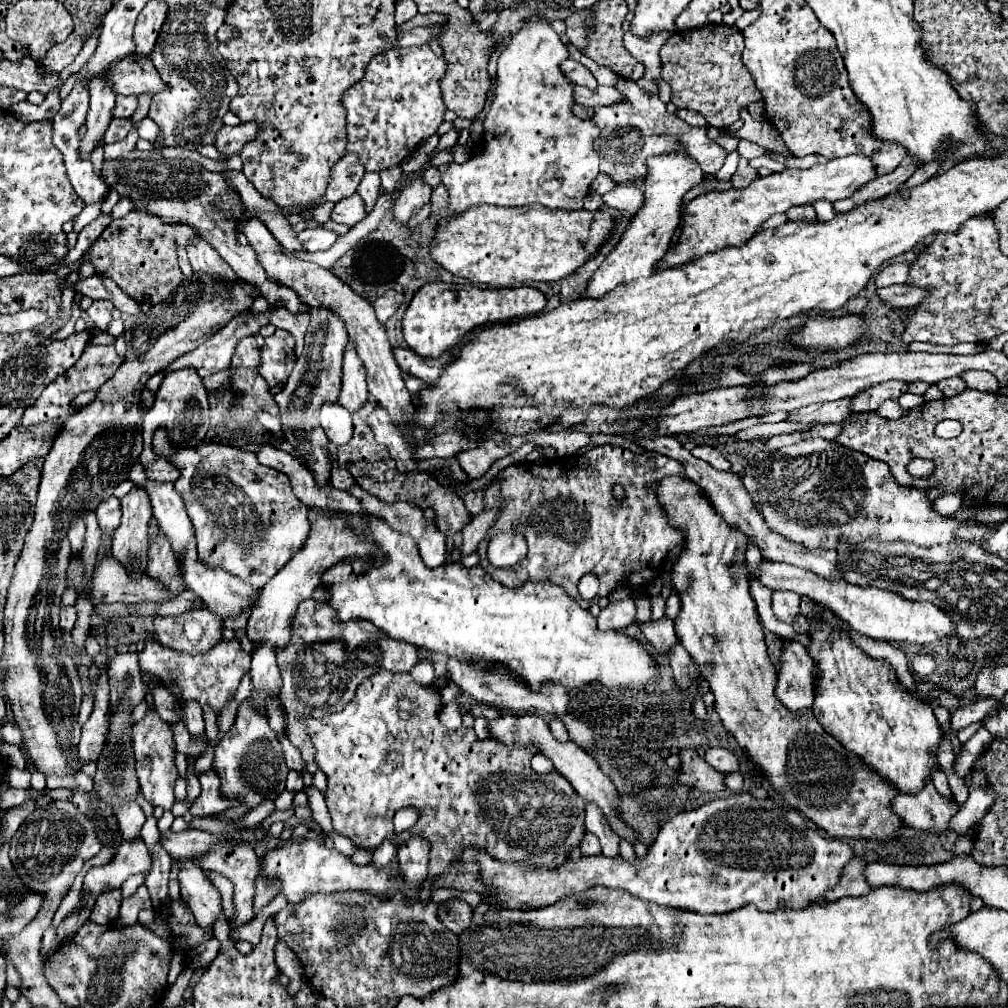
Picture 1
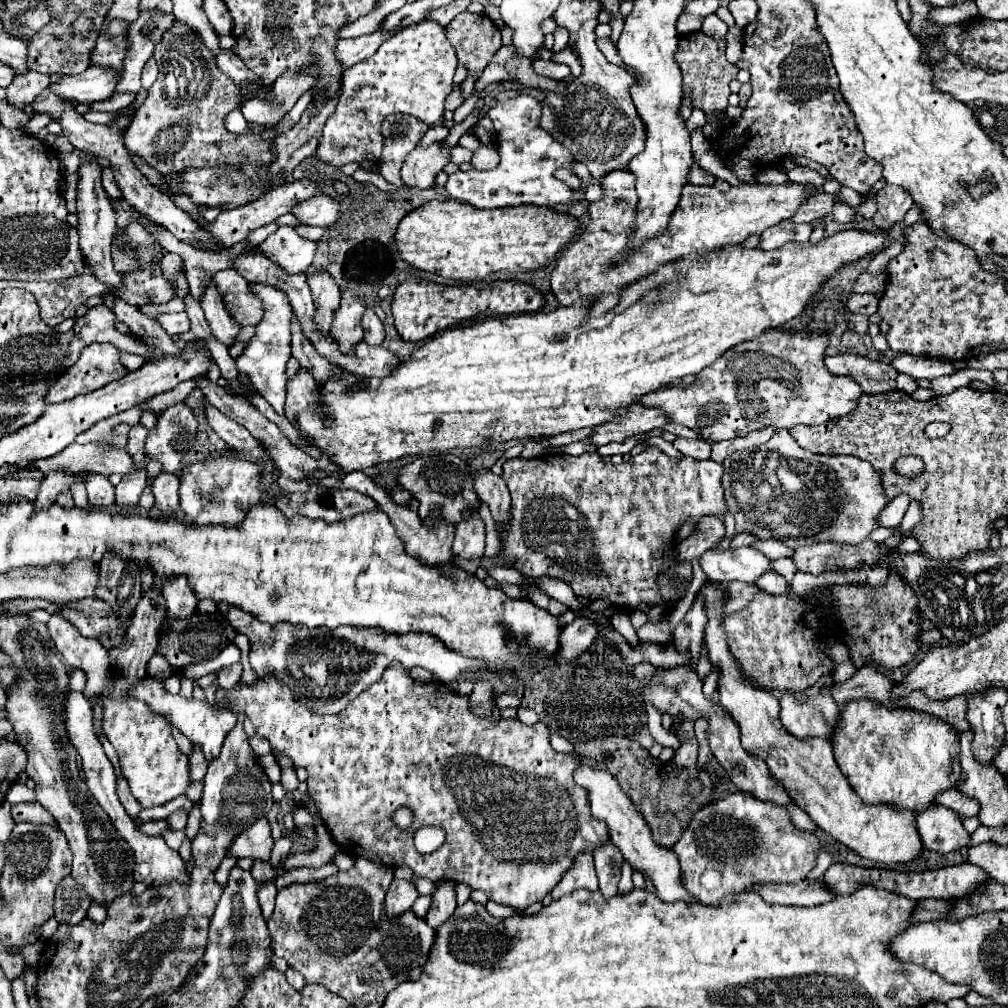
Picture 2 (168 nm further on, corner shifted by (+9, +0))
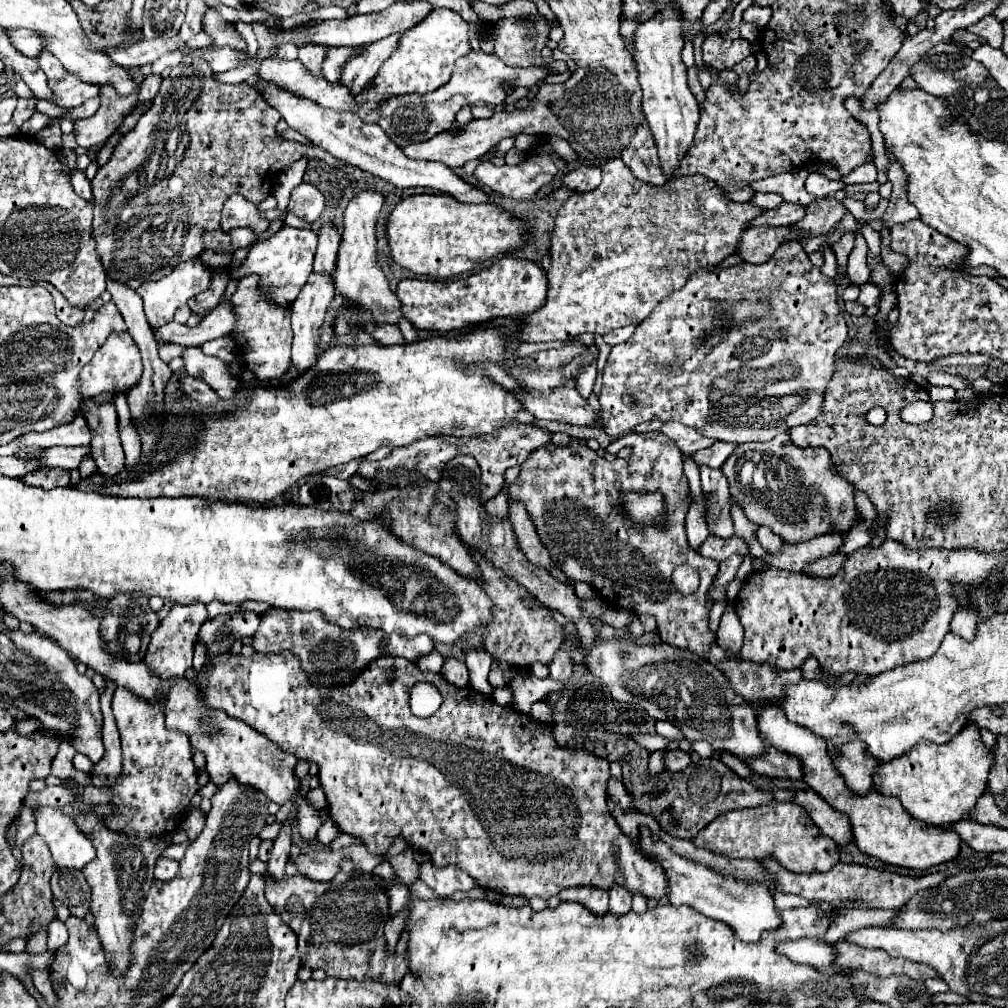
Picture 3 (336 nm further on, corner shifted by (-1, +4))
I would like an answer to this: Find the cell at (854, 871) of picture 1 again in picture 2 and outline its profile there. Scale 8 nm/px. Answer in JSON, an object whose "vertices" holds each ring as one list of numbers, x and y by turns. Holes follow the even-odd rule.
{"vertices":[[822,879,800,881,800,883,756,885,754,891,766,903,794,905,794,907,814,907,814,905,822,905,834,899,834,893,830,893,830,889,822,889]]}

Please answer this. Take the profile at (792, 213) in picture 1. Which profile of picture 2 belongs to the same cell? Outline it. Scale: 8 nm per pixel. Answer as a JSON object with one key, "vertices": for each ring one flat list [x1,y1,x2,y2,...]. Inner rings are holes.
{"vertices":[[790,219,780,221,778,225,772,225,766,233,762,233,760,239,760,247,762,249,778,249,780,245,788,243,788,241,808,241,810,239,810,231,812,227,808,223,796,225]]}

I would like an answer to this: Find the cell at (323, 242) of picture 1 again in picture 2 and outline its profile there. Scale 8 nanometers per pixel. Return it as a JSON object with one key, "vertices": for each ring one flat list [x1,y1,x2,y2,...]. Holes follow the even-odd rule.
{"vertices":[[280,227,264,243,260,243,264,255,284,267,288,273,304,273,310,267,318,249,316,241,300,237,292,227]]}

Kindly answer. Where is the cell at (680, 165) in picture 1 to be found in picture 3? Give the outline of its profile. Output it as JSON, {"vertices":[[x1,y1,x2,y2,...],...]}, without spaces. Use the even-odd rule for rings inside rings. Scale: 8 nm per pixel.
{"vertices":[[668,7,654,15,654,19,638,25,634,39,634,63,640,73,642,87,642,111,650,123,652,135,658,145,662,171,672,175,692,145,698,123,698,101,688,87,686,65,680,59,684,47,682,21,676,17,676,9]]}

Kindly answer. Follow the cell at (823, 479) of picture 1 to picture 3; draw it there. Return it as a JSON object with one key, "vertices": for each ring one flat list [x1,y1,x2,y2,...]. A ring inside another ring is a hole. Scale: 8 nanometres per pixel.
{"vertices":[[780,433,766,443,736,445,734,453,724,461,720,471,728,479,728,487,734,503,742,507,746,517,756,525,770,527,784,541,798,543,812,535,826,535,832,531,844,533,858,521,858,511,854,505,854,487,832,469,828,451,822,447,800,449,792,445,788,433]]}

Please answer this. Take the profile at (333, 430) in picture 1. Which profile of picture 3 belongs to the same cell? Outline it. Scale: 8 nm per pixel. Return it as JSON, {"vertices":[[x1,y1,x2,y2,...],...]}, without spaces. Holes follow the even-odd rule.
{"vertices":[[312,271,304,289,300,291,300,297,296,297,296,301,292,303,292,331,294,331,294,343,292,343,292,363,298,369,298,373,306,371,308,367,314,367,316,357,320,353,324,353,324,349,318,347,320,341,320,325,324,321,324,313,330,305,330,301,334,299,334,281,332,277,324,277,324,273,316,273]]}

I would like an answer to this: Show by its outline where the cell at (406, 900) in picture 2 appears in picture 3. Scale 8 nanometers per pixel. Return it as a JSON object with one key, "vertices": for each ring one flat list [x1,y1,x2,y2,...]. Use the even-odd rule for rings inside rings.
{"vertices":[[402,911,400,917,392,917,386,925,384,925,384,937,386,937,386,947,388,947,388,957,394,955,394,949,396,949,396,943,400,939,400,931,404,927,404,921,406,919,406,913]]}

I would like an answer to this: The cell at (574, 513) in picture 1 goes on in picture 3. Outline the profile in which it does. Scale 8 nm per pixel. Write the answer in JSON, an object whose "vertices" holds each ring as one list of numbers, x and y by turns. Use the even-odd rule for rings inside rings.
{"vertices":[[652,431,632,433,617,440,629,440,632,452,628,459,606,461,598,457,596,451,588,449,584,441,572,437,568,445,548,443,532,453,524,465,520,465,518,479,508,487,508,499,520,501,526,505,526,511,532,515,532,521,540,533,544,547,550,551,552,561,556,561,562,571,574,581,590,583,602,599,608,603,628,609,636,615,648,613,658,621,658,635,664,643,670,643,680,649,688,649,696,655,710,651,710,645,716,641,716,635,708,627,710,609,714,605,710,597,712,581,716,579,716,561,700,557,686,539,684,517,688,513,688,479,682,469,682,453,674,441,664,433],[622,491,660,491,668,503,668,519,664,527,640,527,636,523,624,521,620,513,620,493],[678,565,692,565,700,575,700,587,692,595,682,595,672,583,672,571]]}

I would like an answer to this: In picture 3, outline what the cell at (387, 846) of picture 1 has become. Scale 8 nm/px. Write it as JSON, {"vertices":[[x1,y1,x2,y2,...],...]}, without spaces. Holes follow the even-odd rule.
{"vertices":[[342,871,330,883,318,883,304,875,282,877,280,881,264,875,266,881,266,899,276,913,280,913,282,921,290,925,298,935,298,949,304,961,304,967,324,969,328,977,346,979,346,981,382,981,382,983,400,983,404,973,408,971,408,957,404,959,386,959,386,941,384,941,384,925,388,921,388,897,382,889,374,885,368,875,360,879,352,879]]}

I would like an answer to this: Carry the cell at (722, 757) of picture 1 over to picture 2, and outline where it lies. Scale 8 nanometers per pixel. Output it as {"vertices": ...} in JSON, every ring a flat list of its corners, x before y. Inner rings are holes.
{"vertices":[[688,739,686,743,682,743,676,751,676,763,680,767,696,767,698,761,698,743,694,739]]}

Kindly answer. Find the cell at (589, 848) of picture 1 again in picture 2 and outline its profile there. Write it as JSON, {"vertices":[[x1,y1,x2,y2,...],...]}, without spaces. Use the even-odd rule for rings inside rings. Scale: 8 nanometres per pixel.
{"vertices":[[578,853,578,859,574,859,574,865,564,873,562,881,552,889,552,897,560,899,576,889,590,889,590,891,598,889,592,853]]}

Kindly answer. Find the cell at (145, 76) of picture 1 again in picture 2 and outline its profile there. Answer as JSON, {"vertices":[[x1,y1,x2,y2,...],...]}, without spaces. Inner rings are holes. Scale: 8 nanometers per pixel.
{"vertices":[[90,65,84,73,62,77,52,91,58,97,68,97,76,103,104,101,114,93,118,73,114,69,102,69,102,65]]}

